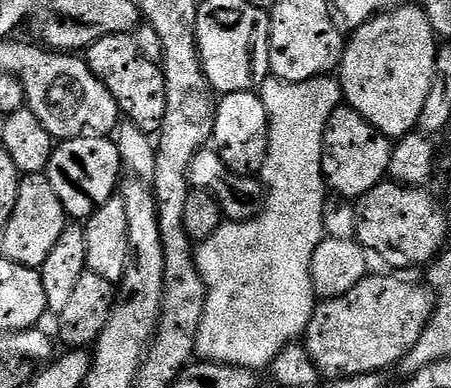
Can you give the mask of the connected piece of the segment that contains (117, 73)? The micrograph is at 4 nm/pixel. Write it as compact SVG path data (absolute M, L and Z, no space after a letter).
M115 34L99 38L87 50L89 69L111 90L125 120L135 122L139 130L150 134L160 133L163 118L167 118L167 86L161 65L151 62L139 50L136 39L129 34Z

